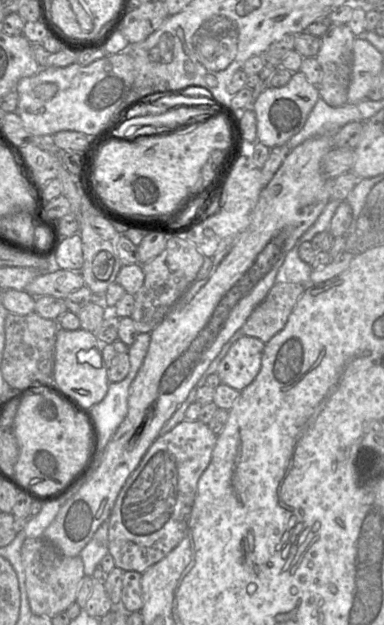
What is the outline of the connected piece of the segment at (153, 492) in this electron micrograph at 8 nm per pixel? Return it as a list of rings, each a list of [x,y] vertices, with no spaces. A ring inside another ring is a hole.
[[[183,420],[171,431],[159,435],[138,467],[127,479],[109,516],[109,553],[115,566],[124,571],[143,573],[171,552],[184,538],[197,494],[200,477],[211,462],[217,436],[199,420]]]

